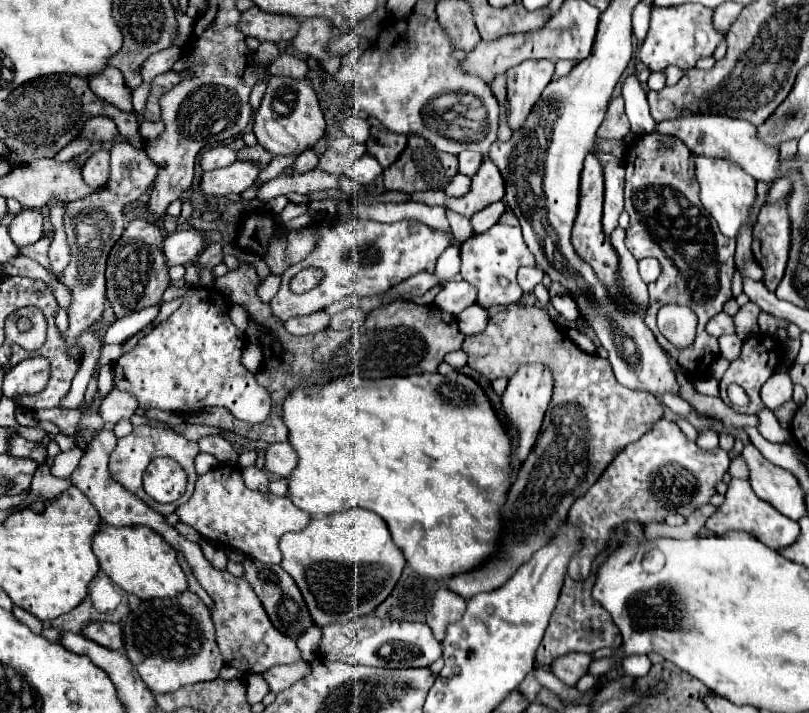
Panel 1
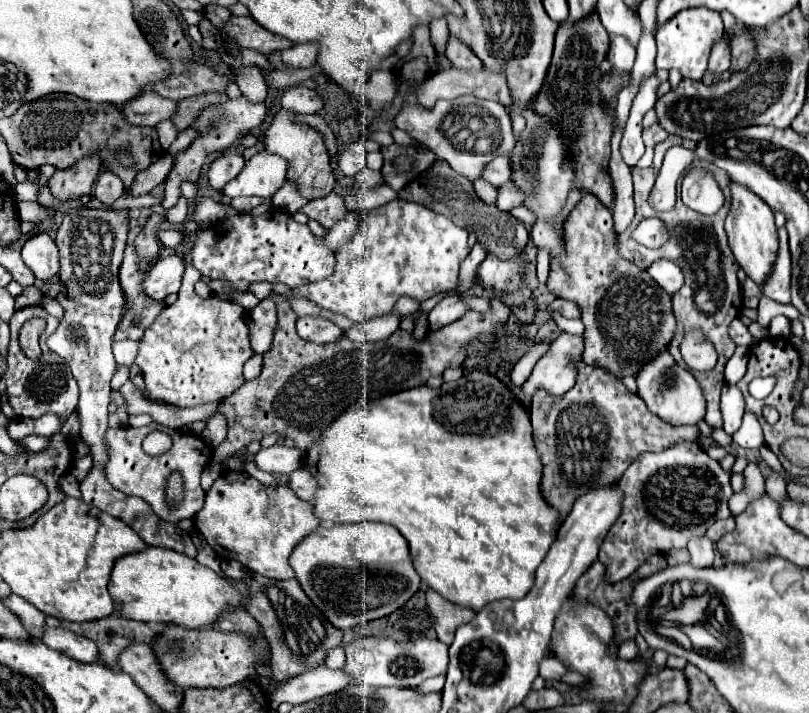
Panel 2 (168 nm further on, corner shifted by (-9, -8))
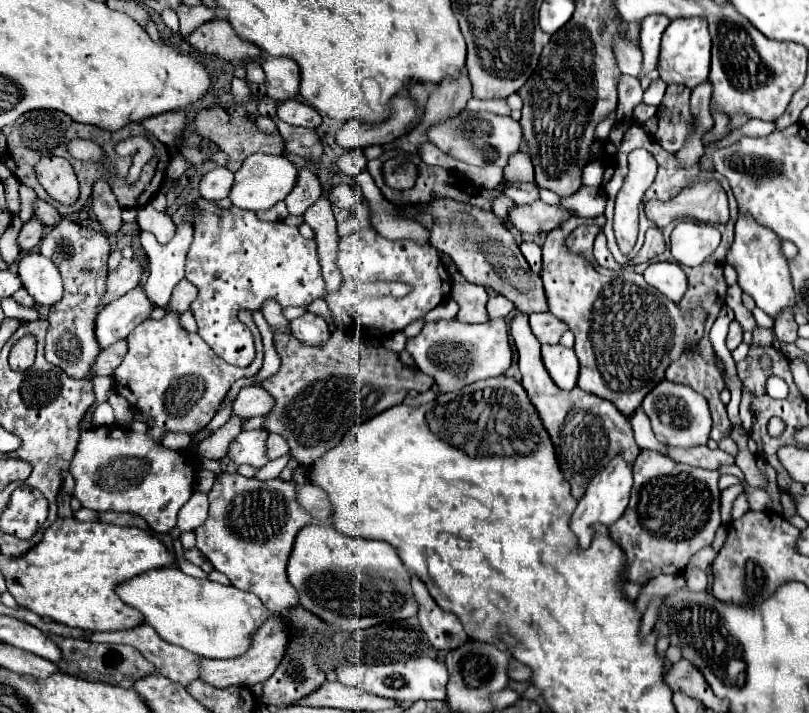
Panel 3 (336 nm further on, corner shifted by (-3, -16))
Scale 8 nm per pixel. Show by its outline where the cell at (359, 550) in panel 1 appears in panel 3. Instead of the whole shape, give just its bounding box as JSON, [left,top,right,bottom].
[288,524,418,630]

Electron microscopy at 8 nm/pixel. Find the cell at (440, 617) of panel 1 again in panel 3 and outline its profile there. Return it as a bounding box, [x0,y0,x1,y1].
[412,574,468,652]

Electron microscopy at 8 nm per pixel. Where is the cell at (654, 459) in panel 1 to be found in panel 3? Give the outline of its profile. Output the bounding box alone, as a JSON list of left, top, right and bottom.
[610,450,720,584]

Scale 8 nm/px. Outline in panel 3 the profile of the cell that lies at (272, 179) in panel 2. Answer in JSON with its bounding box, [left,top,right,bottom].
[230,154,298,210]

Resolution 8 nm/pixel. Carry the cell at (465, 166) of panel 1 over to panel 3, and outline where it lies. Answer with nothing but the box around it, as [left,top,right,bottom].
[504,184,540,204]

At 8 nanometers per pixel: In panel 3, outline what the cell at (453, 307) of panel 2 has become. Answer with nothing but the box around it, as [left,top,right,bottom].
[406,318,512,392]

